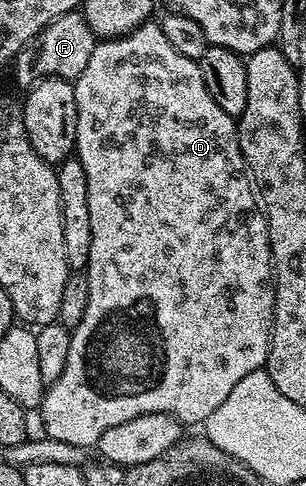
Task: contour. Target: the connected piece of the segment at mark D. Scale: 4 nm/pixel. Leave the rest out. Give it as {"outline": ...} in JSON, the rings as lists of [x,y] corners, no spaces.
{"outline":[[[149,20],[136,30],[117,38],[97,41],[94,52],[82,76],[74,80],[76,105],[76,149],[82,169],[86,172],[87,199],[90,203],[90,256],[86,273],[90,280],[90,301],[86,316],[72,330],[70,356],[66,368],[56,382],[44,391],[44,402],[38,414],[42,416],[45,435],[84,449],[93,447],[98,437],[125,420],[143,414],[169,414],[182,424],[207,421],[209,416],[234,392],[234,384],[242,376],[261,369],[267,363],[272,339],[272,309],[276,303],[276,283],[272,273],[272,253],[268,221],[258,205],[258,194],[244,160],[238,140],[237,119],[231,118],[206,89],[202,68],[195,58],[182,56],[163,34],[159,21]]]}

